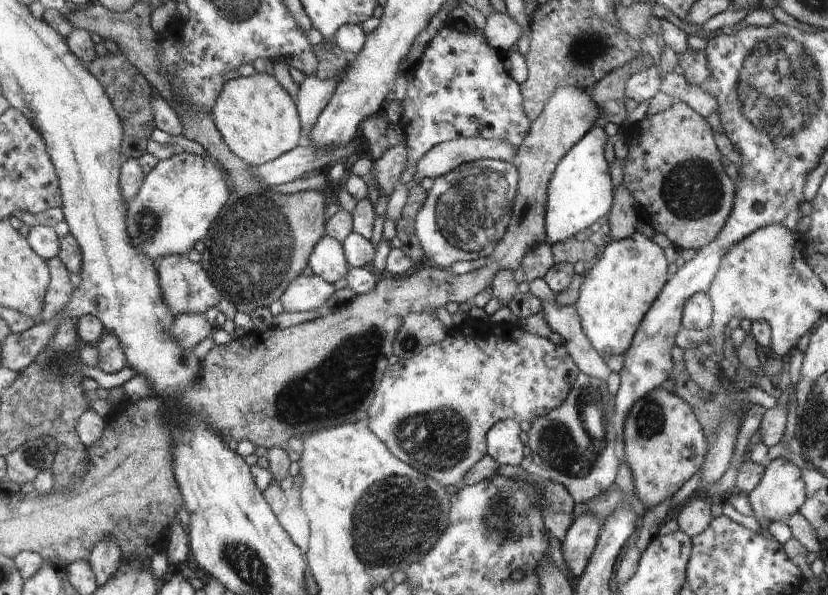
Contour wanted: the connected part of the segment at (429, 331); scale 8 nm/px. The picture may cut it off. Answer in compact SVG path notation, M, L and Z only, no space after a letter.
M412 313L405 316L404 326L398 332L397 338L394 340L394 352L399 359L410 358L410 356L417 356L424 350L430 347L430 344L442 343L446 339L446 328L438 318L432 318L431 314Z

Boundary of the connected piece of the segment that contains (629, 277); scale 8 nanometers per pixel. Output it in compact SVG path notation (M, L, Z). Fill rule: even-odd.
M634 233L624 240L607 239L601 247L594 268L585 276L579 289L579 298L574 304L576 314L580 316L582 330L592 344L592 348L598 352L598 356L624 355L633 345L633 337L637 335L638 328L644 322L650 308L661 295L668 281L668 262L664 256L664 250L654 244L649 237L642 233Z

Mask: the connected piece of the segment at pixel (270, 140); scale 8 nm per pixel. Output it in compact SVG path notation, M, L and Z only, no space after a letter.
M256 72L224 86L213 116L232 152L246 164L259 166L281 158L298 146L302 126L298 120L300 110L296 110L296 106L274 76Z

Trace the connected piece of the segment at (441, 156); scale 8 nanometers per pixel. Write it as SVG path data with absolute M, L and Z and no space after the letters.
M464 137L438 144L418 160L413 180L439 178L463 163L479 159L512 160L517 148L502 140Z

